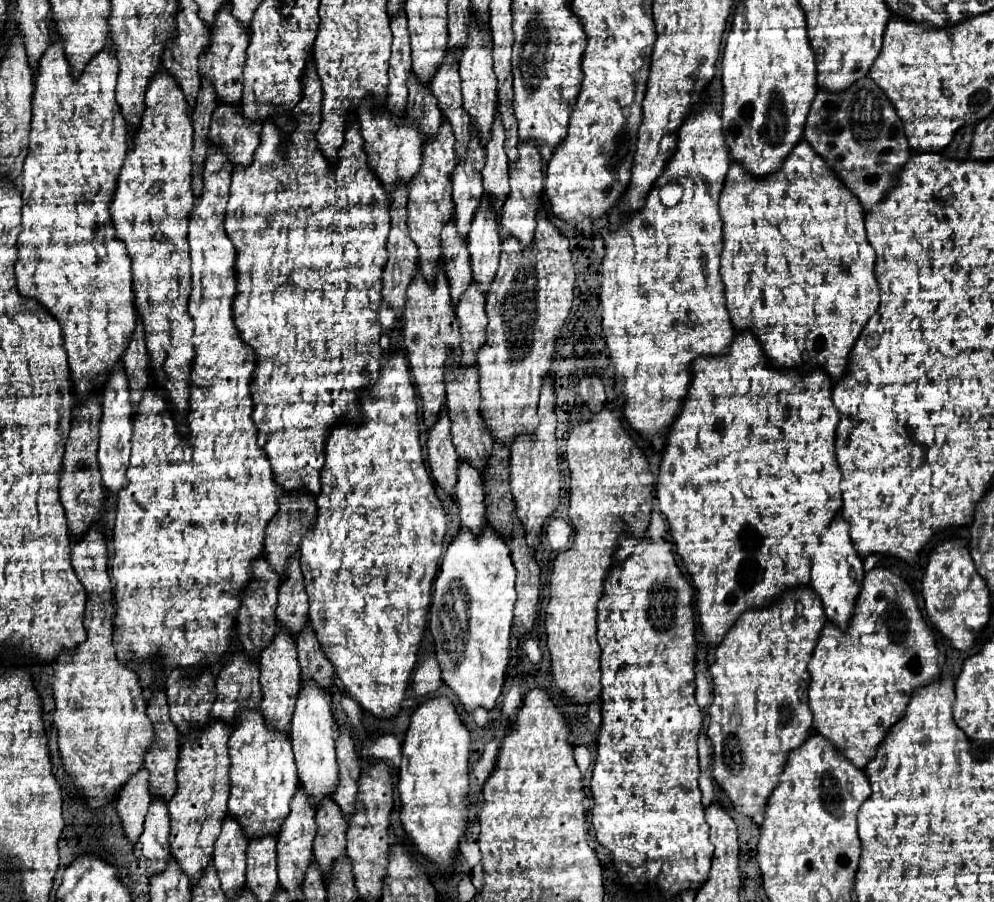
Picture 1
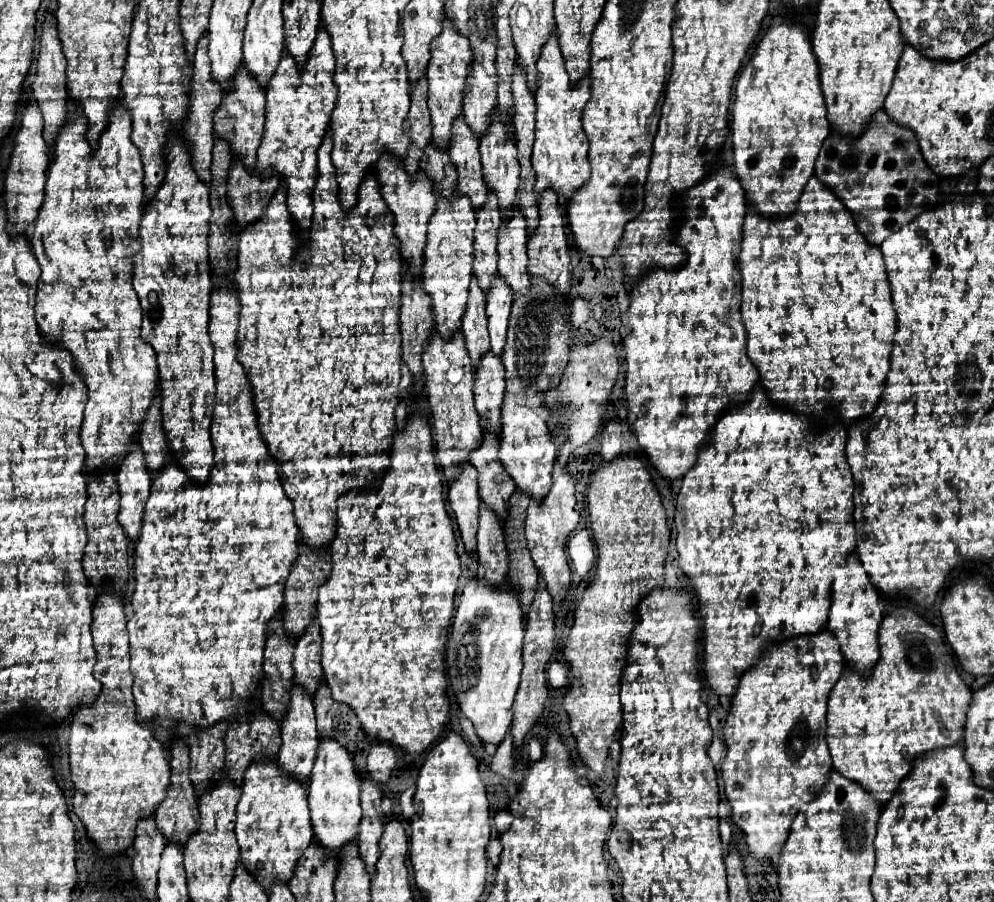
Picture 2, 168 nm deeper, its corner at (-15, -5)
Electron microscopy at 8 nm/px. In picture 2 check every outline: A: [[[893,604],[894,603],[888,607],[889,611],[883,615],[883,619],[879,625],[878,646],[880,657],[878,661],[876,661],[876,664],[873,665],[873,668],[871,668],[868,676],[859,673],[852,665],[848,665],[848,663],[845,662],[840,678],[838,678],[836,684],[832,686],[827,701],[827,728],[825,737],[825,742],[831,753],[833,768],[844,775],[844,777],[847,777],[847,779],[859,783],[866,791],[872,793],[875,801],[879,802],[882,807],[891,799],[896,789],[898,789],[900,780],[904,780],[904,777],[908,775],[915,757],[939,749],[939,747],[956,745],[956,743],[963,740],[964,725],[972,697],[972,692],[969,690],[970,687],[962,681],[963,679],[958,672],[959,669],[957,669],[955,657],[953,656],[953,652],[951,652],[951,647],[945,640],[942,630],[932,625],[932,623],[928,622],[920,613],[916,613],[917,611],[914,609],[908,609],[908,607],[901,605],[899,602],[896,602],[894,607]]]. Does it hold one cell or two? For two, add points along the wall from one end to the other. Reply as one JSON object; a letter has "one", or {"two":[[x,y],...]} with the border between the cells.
{"A":"one"}

